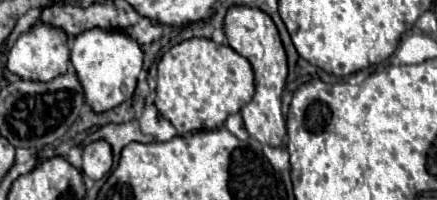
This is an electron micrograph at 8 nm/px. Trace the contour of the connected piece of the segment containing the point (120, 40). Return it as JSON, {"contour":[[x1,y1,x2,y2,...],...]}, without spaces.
{"contour":[[91,28,73,38,71,62,73,62,75,72,85,88,85,100,89,102,89,106,95,112,105,112,133,96,137,76,143,68,143,50,121,28,115,28,111,32,101,30,101,28]]}

